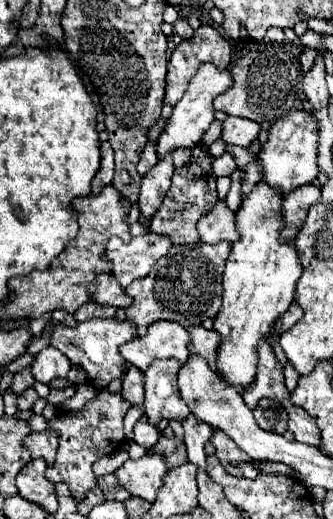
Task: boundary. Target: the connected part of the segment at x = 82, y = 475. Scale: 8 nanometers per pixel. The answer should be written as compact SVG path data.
M108 389L98 391L82 409L62 413L48 421L48 427L58 433L60 445L56 453L56 463L46 469L46 479L50 483L66 483L76 501L82 501L90 487L96 485L96 475L92 473L92 463L104 455L118 451L124 441L124 415L130 409L130 403L122 393L110 393Z

